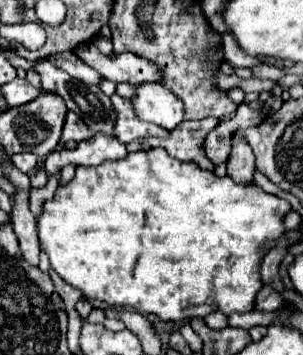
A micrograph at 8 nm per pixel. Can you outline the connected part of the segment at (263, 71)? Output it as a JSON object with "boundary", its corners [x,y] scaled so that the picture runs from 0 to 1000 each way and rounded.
{"boundary":[[[878,177],[845,183],[828,192],[828,197],[838,200],[838,217],[851,217],[851,223],[898,223],[898,228],[917,228],[917,223],[931,223],[931,217],[944,211],[934,194]]]}

